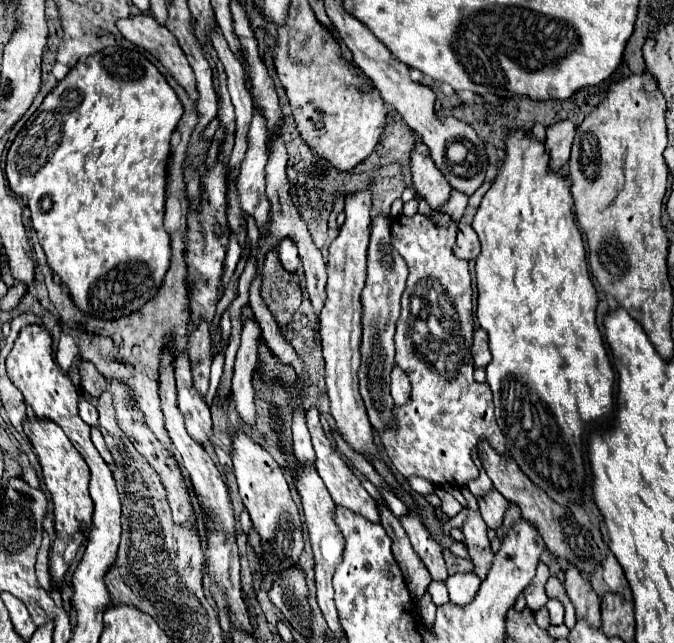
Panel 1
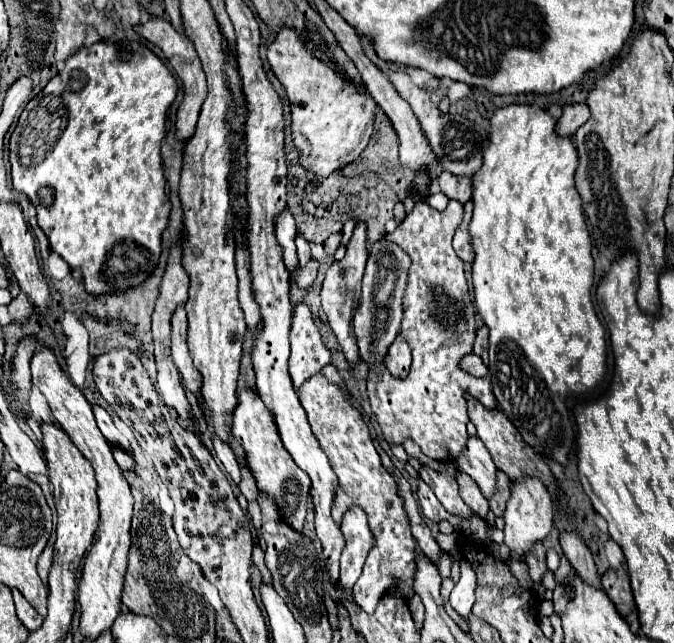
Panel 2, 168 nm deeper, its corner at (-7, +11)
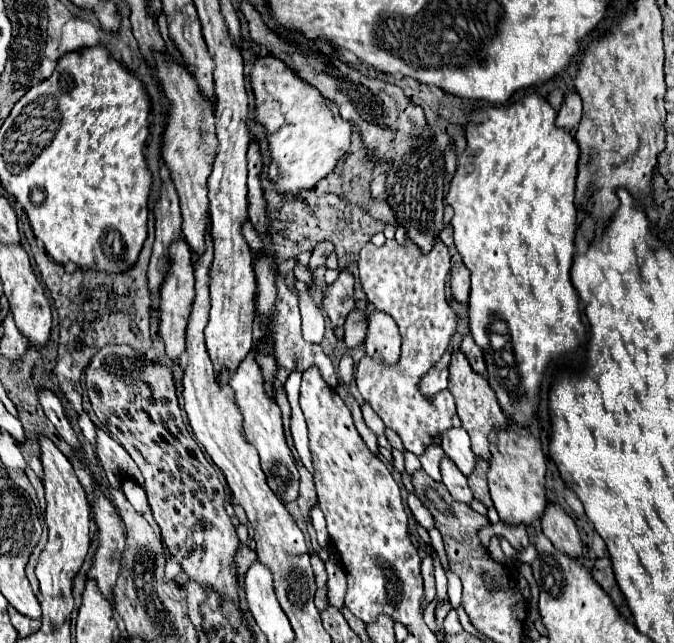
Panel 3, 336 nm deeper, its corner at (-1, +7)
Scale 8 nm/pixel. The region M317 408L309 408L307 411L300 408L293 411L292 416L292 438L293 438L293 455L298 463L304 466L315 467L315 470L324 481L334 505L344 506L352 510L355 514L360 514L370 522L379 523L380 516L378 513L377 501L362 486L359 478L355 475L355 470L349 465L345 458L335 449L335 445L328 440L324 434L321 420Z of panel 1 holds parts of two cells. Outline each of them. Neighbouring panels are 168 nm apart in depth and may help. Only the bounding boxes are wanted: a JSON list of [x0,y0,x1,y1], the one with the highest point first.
[[305,407,380,523],[292,408,316,467]]

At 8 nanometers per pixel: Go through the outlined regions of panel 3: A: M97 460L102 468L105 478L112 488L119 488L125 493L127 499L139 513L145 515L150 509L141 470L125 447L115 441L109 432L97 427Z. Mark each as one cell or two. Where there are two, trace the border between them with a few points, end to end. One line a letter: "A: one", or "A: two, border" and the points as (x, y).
A: two, border (142, 485), (127, 477), (120, 483), (120, 486)

